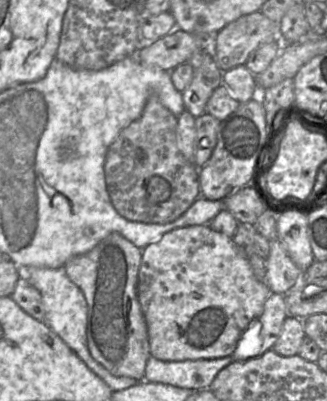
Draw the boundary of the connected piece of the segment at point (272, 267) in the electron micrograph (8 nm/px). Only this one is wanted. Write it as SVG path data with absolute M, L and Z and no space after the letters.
M278 239L269 242L265 282L271 292L285 295L299 280L303 271L291 260Z

